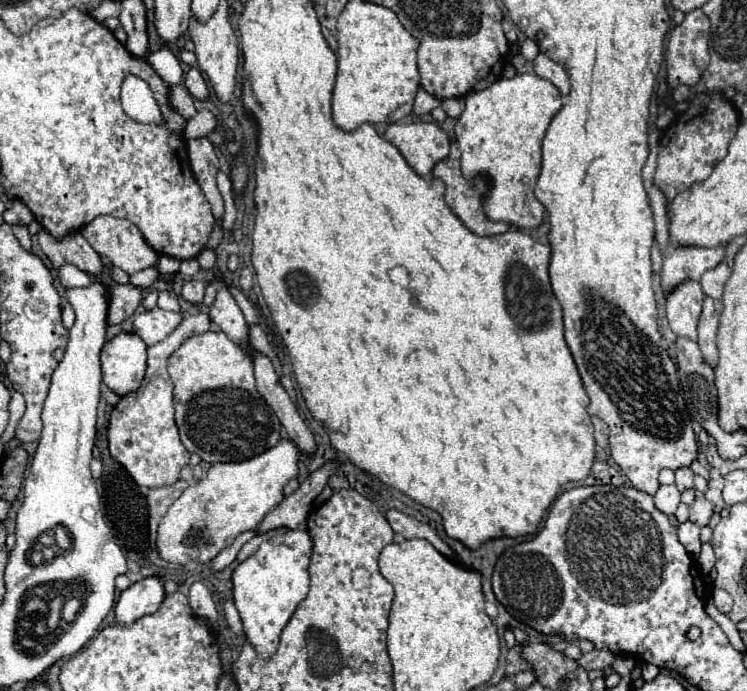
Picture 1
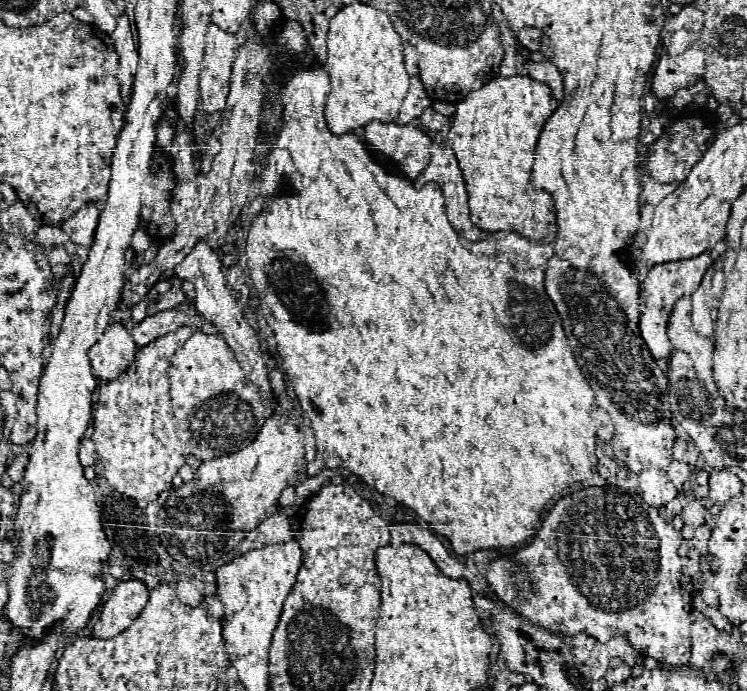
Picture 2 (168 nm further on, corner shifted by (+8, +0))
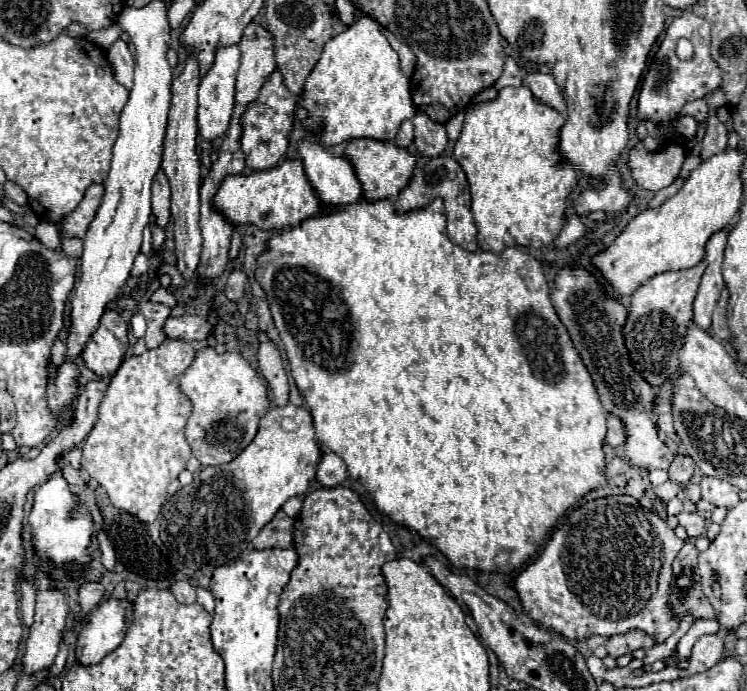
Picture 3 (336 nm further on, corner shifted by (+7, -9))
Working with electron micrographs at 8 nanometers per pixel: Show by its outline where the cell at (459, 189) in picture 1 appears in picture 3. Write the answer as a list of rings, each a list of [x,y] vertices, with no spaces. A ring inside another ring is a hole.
[[[437,156],[437,158],[431,158],[423,168],[415,168],[409,184],[399,192],[399,196],[395,198],[393,206],[395,206],[397,214],[403,214],[403,212],[425,208],[435,198],[441,198],[445,202],[445,210],[447,210],[447,234],[449,234],[451,242],[457,244],[457,246],[461,246],[463,250],[475,252],[477,250],[477,240],[475,240],[477,228],[475,228],[475,222],[473,222],[473,214],[471,214],[469,184],[467,184],[465,172],[455,162],[455,158]]]

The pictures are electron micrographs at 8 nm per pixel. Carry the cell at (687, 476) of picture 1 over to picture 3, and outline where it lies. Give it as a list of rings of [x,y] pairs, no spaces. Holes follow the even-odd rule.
[[[677,454],[669,466],[669,478],[677,484],[687,484],[693,476],[693,470],[695,470],[695,462],[685,454]]]

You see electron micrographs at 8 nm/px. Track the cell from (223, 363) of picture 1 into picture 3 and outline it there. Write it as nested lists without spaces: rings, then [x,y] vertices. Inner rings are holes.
[[[213,348],[199,350],[193,364],[181,376],[179,386],[181,392],[185,392],[193,402],[193,412],[187,420],[185,434],[193,456],[203,466],[227,464],[241,450],[245,450],[257,434],[261,416],[269,408],[267,386],[263,378],[237,352],[217,354]]]

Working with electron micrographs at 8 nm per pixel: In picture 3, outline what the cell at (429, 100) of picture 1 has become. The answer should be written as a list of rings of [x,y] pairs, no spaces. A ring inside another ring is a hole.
[[[405,120],[403,124],[401,124],[401,130],[397,132],[397,136],[395,136],[395,140],[393,140],[399,148],[407,148],[411,142],[413,142],[413,124],[409,122],[409,120]]]

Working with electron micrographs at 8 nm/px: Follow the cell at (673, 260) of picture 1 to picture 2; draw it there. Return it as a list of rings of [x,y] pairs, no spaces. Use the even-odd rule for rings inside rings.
[[[708,251],[696,255],[696,257],[688,257],[688,259],[678,259],[678,261],[666,261],[666,263],[656,263],[648,269],[644,283],[642,283],[642,299],[646,309],[642,309],[640,319],[638,319],[638,331],[640,337],[644,339],[646,347],[650,349],[650,353],[654,357],[668,357],[672,351],[670,339],[668,339],[668,313],[674,305],[674,301],[686,293],[692,293],[696,287],[700,287],[704,275],[710,271],[710,267],[714,265],[714,259]]]

